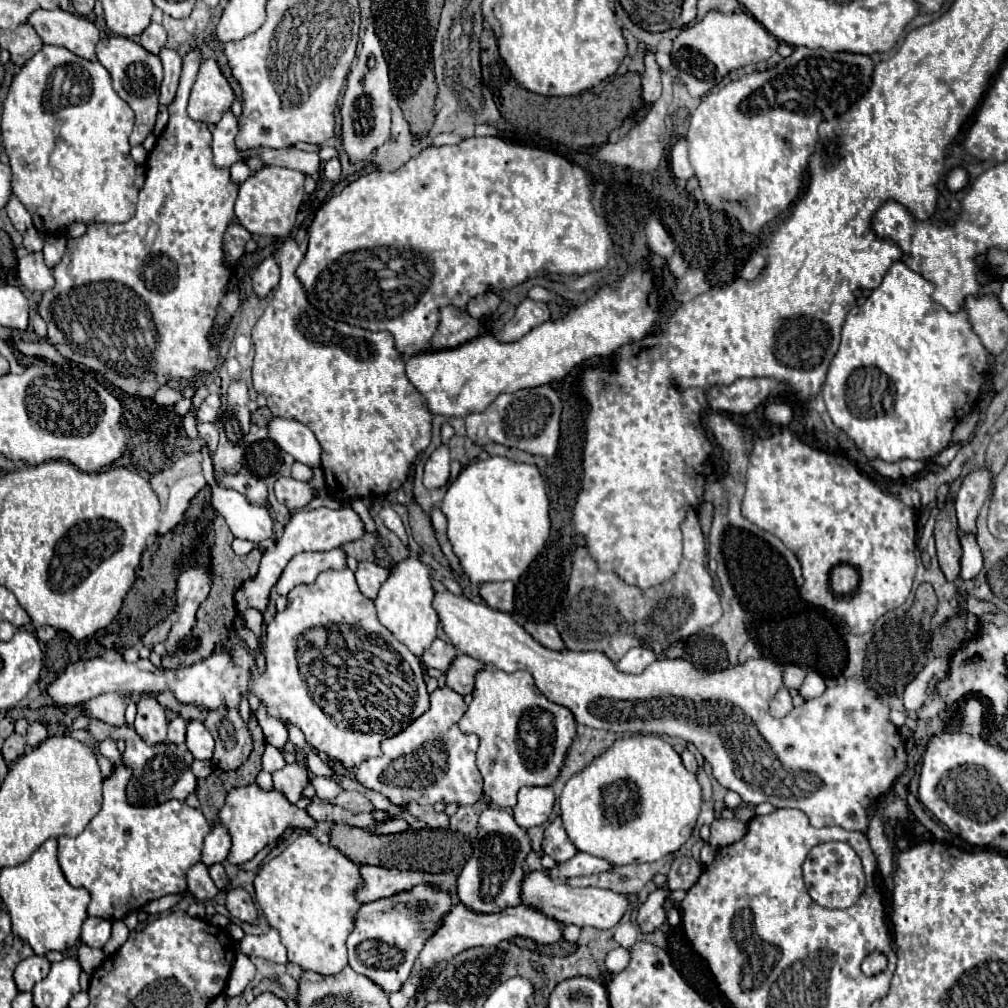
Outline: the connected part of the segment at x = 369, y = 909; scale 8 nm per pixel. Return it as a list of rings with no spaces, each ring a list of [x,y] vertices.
[[[417,884],[411,892],[397,892],[395,896],[363,904],[353,916],[353,932],[347,938],[349,966],[379,984],[387,994],[401,990],[423,944],[443,924],[443,916],[451,912],[451,904],[453,894],[439,892],[433,884]]]

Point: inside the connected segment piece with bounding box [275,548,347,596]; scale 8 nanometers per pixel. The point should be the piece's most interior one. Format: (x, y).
(304, 568)

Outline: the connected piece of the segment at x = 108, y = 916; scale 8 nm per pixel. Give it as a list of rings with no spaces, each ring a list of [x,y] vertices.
[[[113,740],[101,742],[101,754],[113,764],[111,776],[103,780],[103,806],[79,836],[59,836],[59,864],[71,886],[89,890],[91,902],[87,914],[115,922],[143,908],[151,900],[169,894],[183,894],[187,890],[187,878],[185,878],[187,870],[199,862],[203,850],[203,838],[209,834],[211,824],[205,820],[201,810],[191,808],[179,800],[169,800],[157,806],[127,804],[125,788],[131,778],[131,768],[123,764],[121,752],[117,750]]]

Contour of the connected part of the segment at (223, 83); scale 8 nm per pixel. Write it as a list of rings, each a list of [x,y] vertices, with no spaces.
[[[215,58],[203,60],[189,98],[189,116],[199,122],[215,124],[235,102],[235,92]]]

